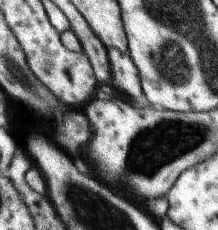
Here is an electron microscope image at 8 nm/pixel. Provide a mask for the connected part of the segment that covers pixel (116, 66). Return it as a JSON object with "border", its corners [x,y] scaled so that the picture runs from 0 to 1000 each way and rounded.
{"border":[[[537,209],[491,213],[500,226],[514,339],[541,391],[601,413],[606,422],[661,409],[642,317],[596,226],[560,226]]]}

